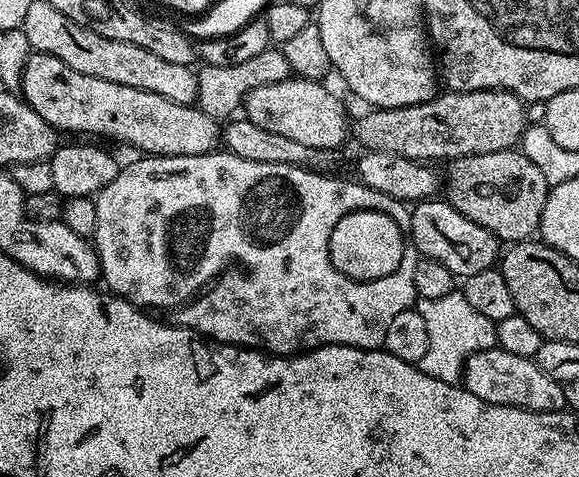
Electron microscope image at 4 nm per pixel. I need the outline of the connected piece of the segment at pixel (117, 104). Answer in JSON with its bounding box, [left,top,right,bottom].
[21,51,221,155]

